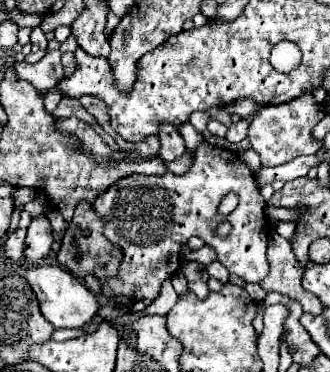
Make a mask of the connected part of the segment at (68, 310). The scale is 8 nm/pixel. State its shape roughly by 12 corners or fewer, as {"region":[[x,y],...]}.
{"region":[[58,265],[26,271],[42,315],[82,327],[98,299]]}

